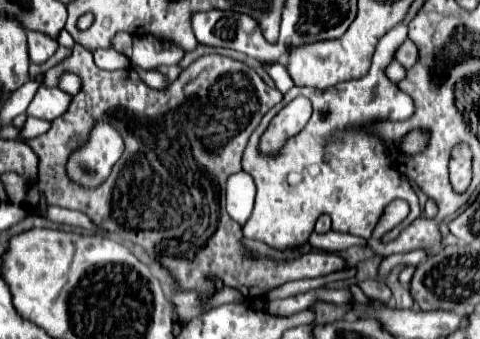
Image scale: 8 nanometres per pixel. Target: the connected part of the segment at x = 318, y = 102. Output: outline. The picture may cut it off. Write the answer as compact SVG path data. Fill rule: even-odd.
M398 23L380 39L374 53L372 69L366 77L346 81L324 91L312 87L292 87L284 95L284 99L262 117L260 125L250 135L242 155L242 169L252 175L256 183L254 211L242 225L242 233L246 239L260 239L274 249L298 247L308 241L308 235L314 231L314 223L322 213L328 213L332 217L334 231L370 239L384 209L394 199L404 199L410 205L410 221L402 221L400 225L390 229L384 237L384 241L388 241L396 239L396 235L420 215L418 197L408 179L404 179L390 167L384 143L374 135L354 129L358 123L370 123L376 119L406 121L414 115L412 97L400 91L384 75L384 67L392 63L396 47L400 47L406 37L408 27L404 23ZM298 95L304 95L312 101L314 113L308 125L296 137L292 137L276 157L260 155L258 137L268 127L270 119Z

